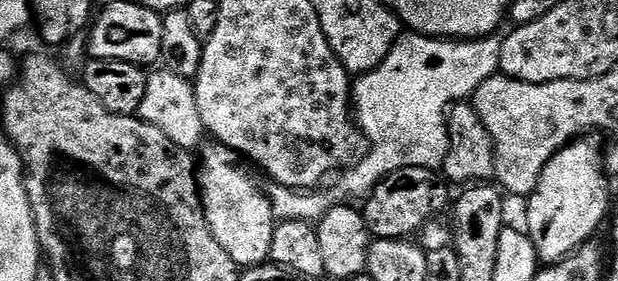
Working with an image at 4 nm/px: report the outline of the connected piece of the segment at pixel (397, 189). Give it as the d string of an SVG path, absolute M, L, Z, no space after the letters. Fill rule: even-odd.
M406 167L394 171L386 179L382 179L372 193L369 193L362 205L364 222L368 232L376 239L411 238L412 233L424 229L444 208L449 208L448 189L450 185L437 170L426 167Z

